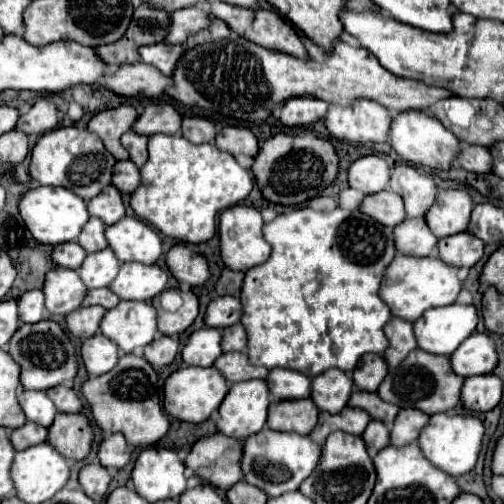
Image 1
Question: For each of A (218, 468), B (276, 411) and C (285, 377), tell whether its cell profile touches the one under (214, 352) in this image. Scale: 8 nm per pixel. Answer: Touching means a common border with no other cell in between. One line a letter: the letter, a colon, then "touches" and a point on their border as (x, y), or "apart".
A: apart
B: apart
C: apart

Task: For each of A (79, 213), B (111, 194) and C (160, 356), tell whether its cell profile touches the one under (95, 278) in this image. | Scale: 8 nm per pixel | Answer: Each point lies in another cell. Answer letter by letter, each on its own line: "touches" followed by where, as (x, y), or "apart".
A: apart
B: apart
C: apart

